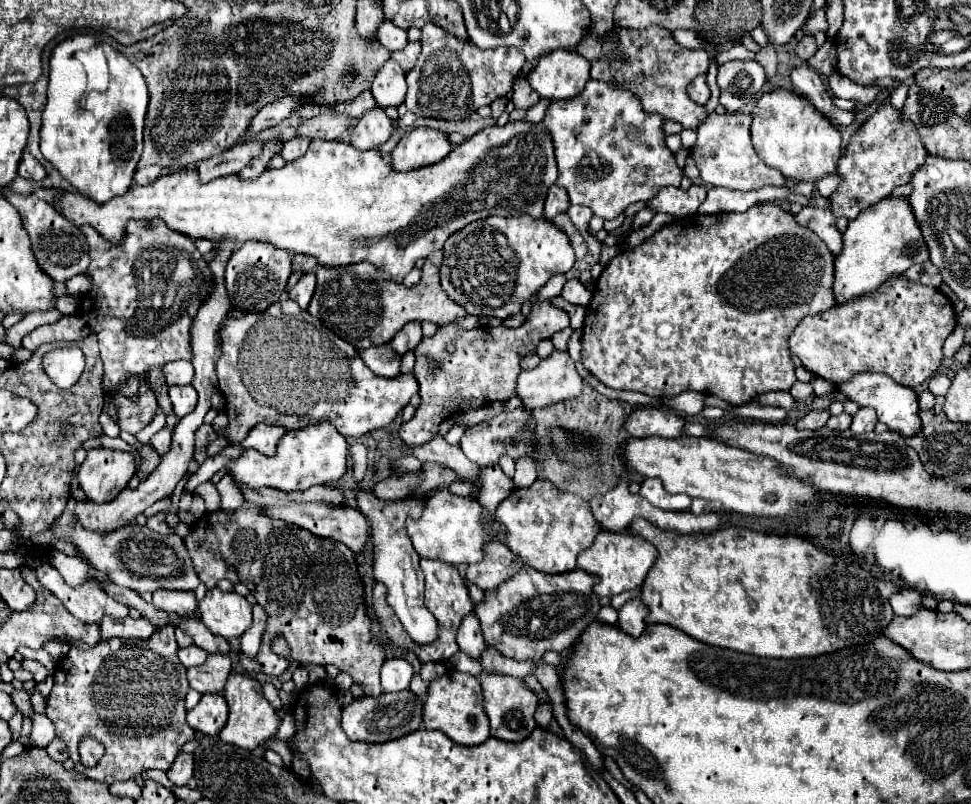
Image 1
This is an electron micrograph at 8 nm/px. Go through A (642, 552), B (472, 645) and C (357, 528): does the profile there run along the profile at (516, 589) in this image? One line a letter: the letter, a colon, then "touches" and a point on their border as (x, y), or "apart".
A: touches (595, 583)
B: touches (480, 627)
C: apart

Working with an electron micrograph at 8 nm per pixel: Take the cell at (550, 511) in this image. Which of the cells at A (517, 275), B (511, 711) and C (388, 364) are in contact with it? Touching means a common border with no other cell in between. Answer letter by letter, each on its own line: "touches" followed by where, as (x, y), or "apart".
A: apart
B: apart
C: apart

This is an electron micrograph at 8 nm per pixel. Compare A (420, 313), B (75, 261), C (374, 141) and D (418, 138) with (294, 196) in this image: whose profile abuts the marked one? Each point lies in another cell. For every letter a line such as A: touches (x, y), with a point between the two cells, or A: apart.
A: touches (367, 262)
B: touches (57, 210)
C: touches (362, 149)
D: touches (420, 166)

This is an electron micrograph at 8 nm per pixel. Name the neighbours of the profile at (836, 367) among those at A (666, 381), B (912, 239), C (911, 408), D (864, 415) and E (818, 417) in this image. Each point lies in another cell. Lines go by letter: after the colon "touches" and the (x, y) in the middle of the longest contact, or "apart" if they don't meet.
A: touches (801, 320)
B: touches (868, 294)
C: touches (877, 372)
D: apart
E: apart

